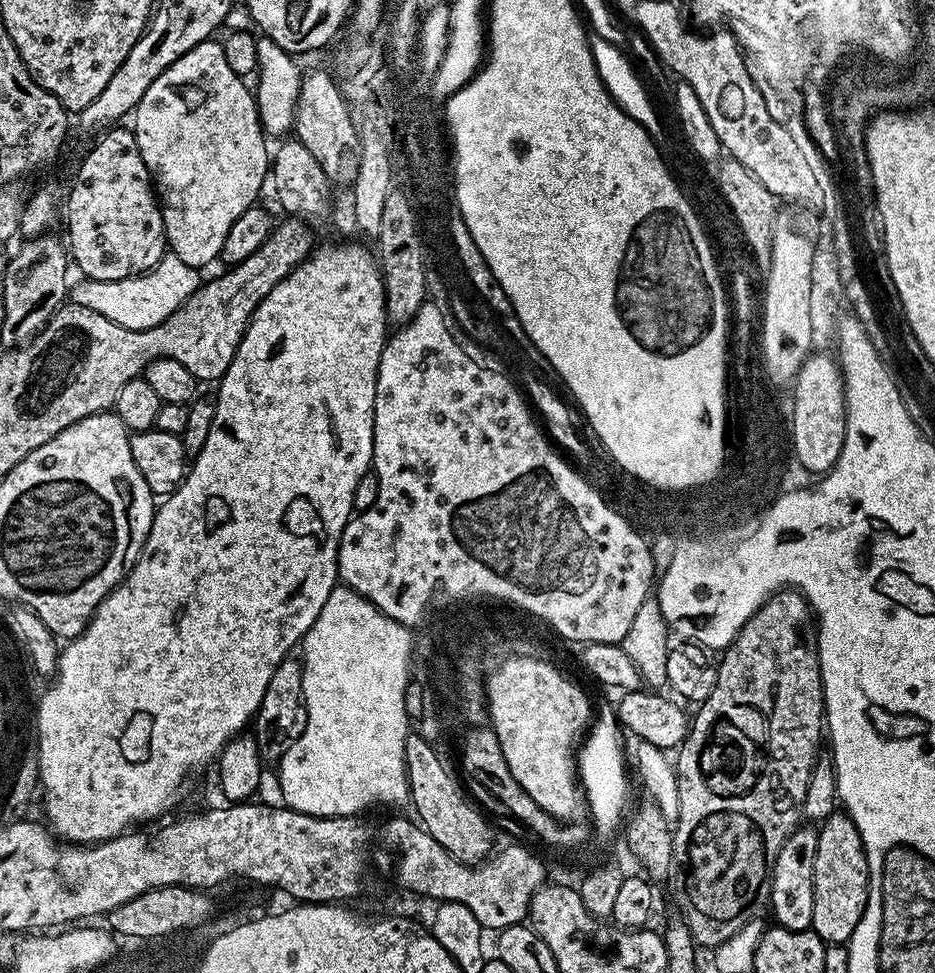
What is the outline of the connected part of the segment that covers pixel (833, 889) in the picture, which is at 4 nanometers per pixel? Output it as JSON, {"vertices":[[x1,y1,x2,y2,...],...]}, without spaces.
{"vertices":[[837,810,822,821,818,828,818,854,814,854,814,918,811,931,817,932,825,945,847,944,864,913,868,901,868,856,862,846,858,826,847,812]]}

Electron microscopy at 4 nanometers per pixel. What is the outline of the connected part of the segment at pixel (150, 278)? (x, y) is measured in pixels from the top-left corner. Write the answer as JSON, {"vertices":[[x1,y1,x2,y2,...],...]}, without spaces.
{"vertices":[[167,253,148,273,120,280,89,280,73,283,69,291,71,303,95,310,104,318,117,322,130,330,152,329,164,321,190,294,197,291,202,276,199,269,182,262,176,255]]}

